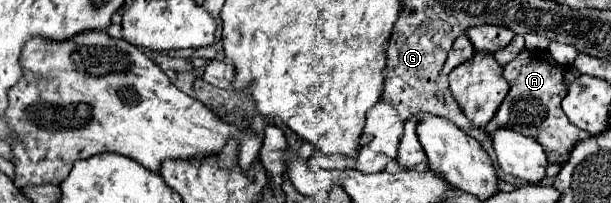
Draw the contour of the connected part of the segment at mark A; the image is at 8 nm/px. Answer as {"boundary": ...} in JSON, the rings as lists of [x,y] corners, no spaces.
{"boundary":[[[522,50],[512,62],[504,66],[504,78],[510,84],[510,92],[500,104],[496,116],[486,124],[486,134],[492,134],[498,128],[512,128],[512,130],[526,130],[528,136],[536,138],[540,146],[546,150],[548,160],[562,164],[566,162],[572,146],[578,140],[588,138],[584,130],[578,130],[576,126],[570,124],[568,116],[562,112],[560,102],[566,96],[566,86],[564,86],[564,66],[558,66],[554,58],[550,58],[548,50]]]}

